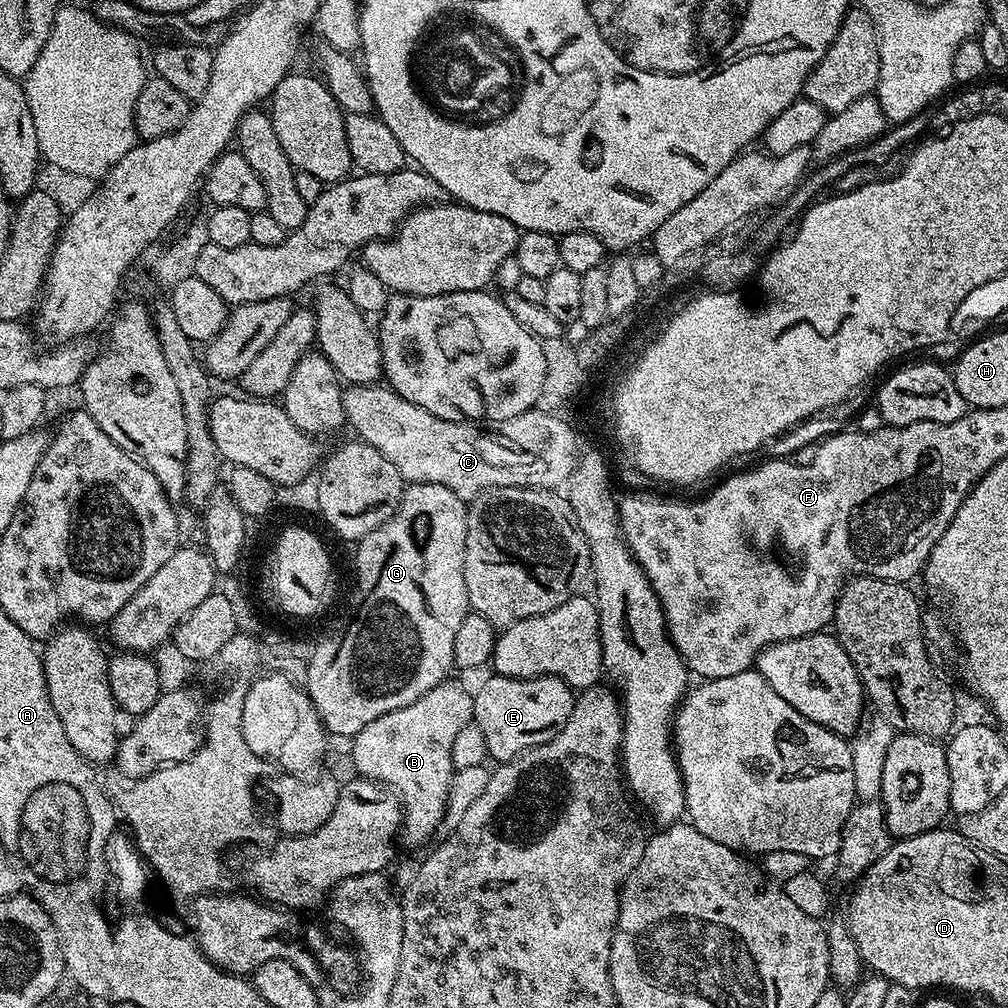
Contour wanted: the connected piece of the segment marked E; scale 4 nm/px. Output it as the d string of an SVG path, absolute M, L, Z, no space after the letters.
M492 674L480 689L475 689L472 718L482 734L486 734L489 757L496 762L507 762L554 739L570 718L573 699L573 689L557 676L519 680L513 676Z

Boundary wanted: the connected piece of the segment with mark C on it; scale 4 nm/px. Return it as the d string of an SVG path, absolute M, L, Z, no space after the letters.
M387 386L345 387L342 406L347 427L394 462L405 482L446 486L465 502L475 500L489 488L526 488L526 468L522 468L520 454L504 442L499 431L483 432L472 422L439 420Z

